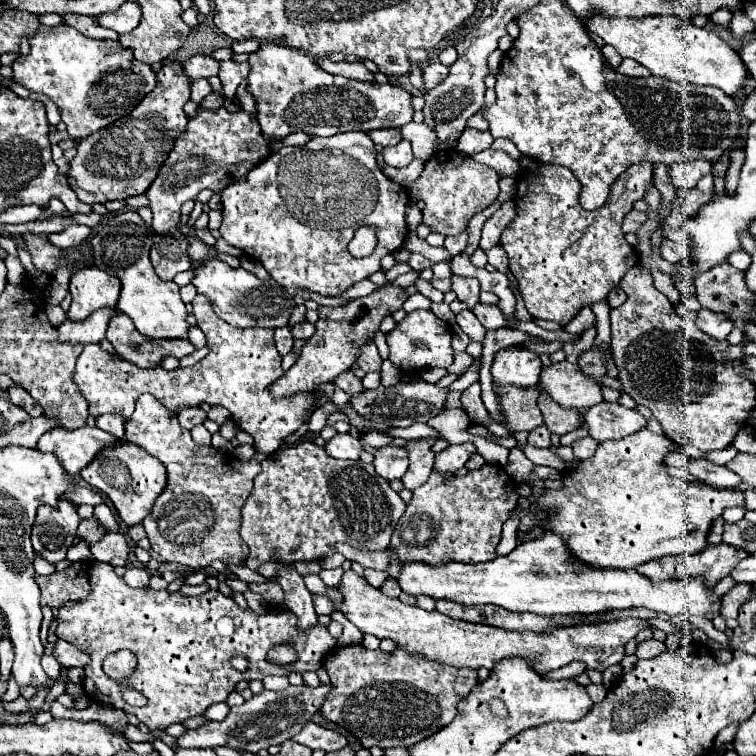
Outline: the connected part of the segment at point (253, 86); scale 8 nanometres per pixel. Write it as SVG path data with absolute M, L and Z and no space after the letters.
M262 41L260 49L250 55L250 73L248 73L248 91L256 99L258 109L258 123L266 137L286 137L296 131L304 131L310 135L330 137L344 131L374 131L384 127L402 127L412 121L414 107L412 107L412 95L394 85L380 85L380 83L362 83L354 79L346 79L342 75L326 73L314 57L308 57L300 49L292 49L286 45L278 45L272 41Z

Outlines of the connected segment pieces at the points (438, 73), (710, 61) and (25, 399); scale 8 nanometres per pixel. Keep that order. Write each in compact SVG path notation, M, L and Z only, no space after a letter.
M432 59L428 65L424 65L422 69L424 75L424 91L434 89L438 83L442 83L448 75L448 67L444 67L438 59Z
M590 13L584 17L584 25L590 33L612 45L622 57L630 57L644 65L652 75L666 77L670 81L712 85L728 95L734 95L744 87L746 69L740 55L726 45L716 33L700 29L690 21L682 21L678 15L648 15L640 19L632 17L606 17L604 13Z
M18 385L8 387L8 399L10 399L14 405L22 407L24 411L28 411L30 417L36 417L36 415L44 413L44 409L42 409L42 407L40 407L32 397L30 397L30 393L28 393L26 389L18 387Z

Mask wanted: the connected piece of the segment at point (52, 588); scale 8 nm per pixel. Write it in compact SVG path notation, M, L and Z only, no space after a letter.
M74 563L64 571L56 571L46 577L36 577L36 583L42 591L40 603L52 609L58 609L66 601L78 601L88 597L90 593L88 569L90 569L88 563Z

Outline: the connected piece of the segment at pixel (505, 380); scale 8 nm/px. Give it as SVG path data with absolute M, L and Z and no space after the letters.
M506 347L496 353L492 363L492 379L496 387L514 385L520 389L536 387L542 371L540 357L528 349Z

